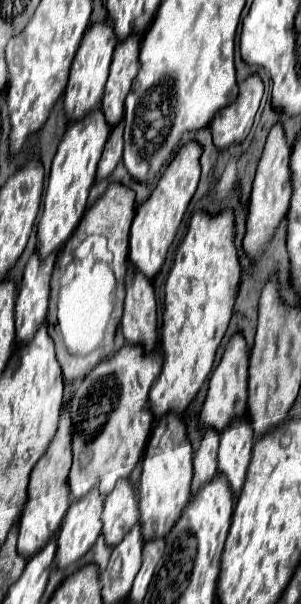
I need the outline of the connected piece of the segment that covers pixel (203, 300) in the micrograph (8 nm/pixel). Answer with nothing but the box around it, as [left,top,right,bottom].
[149,210,241,418]

